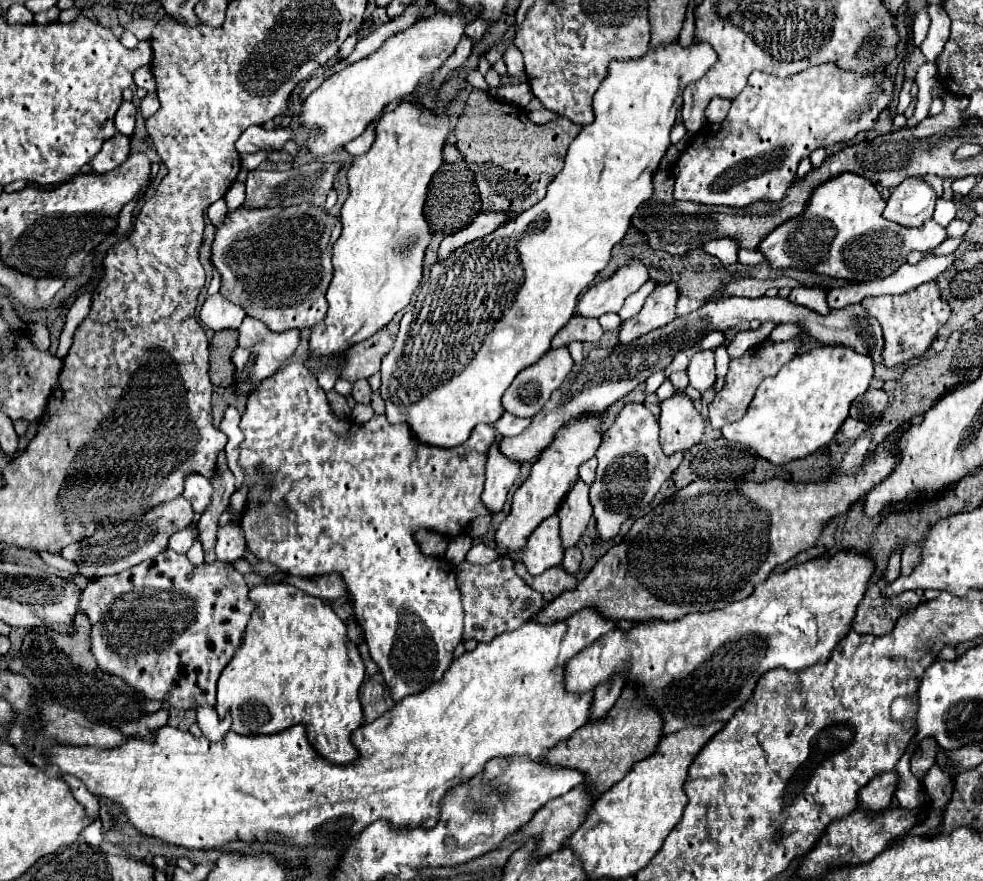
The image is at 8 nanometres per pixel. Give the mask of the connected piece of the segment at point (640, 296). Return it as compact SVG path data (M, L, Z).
M650 279L650 281L646 281L646 283L644 283L644 285L634 293L634 295L630 295L630 297L626 299L626 303L624 303L624 307L620 309L620 313L618 313L618 315L620 315L622 319L634 317L634 315L642 309L642 305L644 305L646 297L648 297L648 295L650 295L658 285L660 285L660 283L656 283L656 281L652 281L652 279Z

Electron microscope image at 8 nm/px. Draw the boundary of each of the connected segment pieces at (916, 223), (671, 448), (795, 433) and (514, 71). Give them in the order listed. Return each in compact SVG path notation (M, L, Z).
M906 179L892 191L884 217L904 227L922 227L932 219L936 199L938 195L924 179Z
M676 393L660 405L660 445L666 455L686 451L696 445L704 431L704 421L688 395Z
M822 345L796 355L776 377L766 379L748 407L746 415L722 427L728 441L754 449L760 457L782 465L794 459L808 457L822 445L830 443L848 417L850 403L866 393L874 377L874 361L846 345Z
M510 45L510 47L508 47L506 57L504 57L504 63L506 63L508 73L510 73L512 77L518 77L518 75L522 75L522 73L524 73L524 61L522 61L522 53L520 53L520 51L518 51L514 45Z

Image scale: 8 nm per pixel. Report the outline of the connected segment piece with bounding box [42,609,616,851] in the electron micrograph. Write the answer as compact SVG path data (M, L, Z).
M586 609L580 611L576 615L572 615L566 621L560 623L552 623L552 625L540 625L534 621L524 623L520 629L516 631L508 631L502 633L500 637L496 637L492 643L478 643L478 647L474 651L464 653L462 657L454 659L452 665L448 667L448 671L444 673L444 677L436 683L432 683L428 689L424 689L424 693L416 693L412 697L406 697L402 703L398 703L394 709L386 711L382 717L378 717L370 724L363 724L356 729L351 737L353 745L358 749L358 759L348 763L348 765L332 765L328 761L324 761L308 743L306 739L306 729L304 725L294 725L286 731L274 733L274 735L252 735L252 737L244 737L244 735L236 735L236 733L228 733L222 741L210 741L206 737L194 737L188 731L180 731L176 727L160 727L154 733L152 741L146 741L144 737L138 735L130 735L120 747L114 749L96 749L96 747L70 747L70 745L54 745L50 749L44 751L42 761L44 767L58 767L60 775L74 775L78 777L92 795L96 795L98 799L110 801L114 803L130 821L130 825L150 837L162 839L170 845L176 847L186 847L186 849L218 849L222 851L224 845L228 845L230 841L242 841L246 845L252 843L276 843L276 845L286 845L288 847L298 847L298 849L306 849L306 847L342 847L346 843L350 843L362 829L366 829L368 825L372 825L378 819L384 819L390 823L392 829L406 829L406 827L426 827L432 829L432 825L436 825L436 821L440 819L440 803L444 801L444 797L458 785L466 785L470 783L472 777L476 777L478 773L484 771L486 763L498 757L512 757L512 755L526 755L528 759L538 759L544 757L544 753L548 753L548 749L552 749L552 745L556 745L558 741L568 739L576 729L580 729L586 719L588 719L588 707L592 701L592 693L584 693L584 695L574 695L574 693L566 693L562 687L562 671L568 659L572 659L578 651L582 651L586 645L590 645L594 639L598 639L600 635L608 633L610 629L614 629L616 623L598 617L598 613L594 609Z

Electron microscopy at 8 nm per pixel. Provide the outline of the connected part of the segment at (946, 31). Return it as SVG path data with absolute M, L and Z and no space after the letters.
M928 5L928 15L932 19L930 23L930 31L928 37L924 39L924 43L920 45L926 61L936 61L938 55L942 53L942 47L948 41L950 35L950 19L946 15L946 11L942 9L942 5Z

